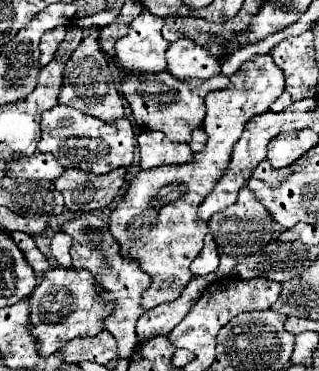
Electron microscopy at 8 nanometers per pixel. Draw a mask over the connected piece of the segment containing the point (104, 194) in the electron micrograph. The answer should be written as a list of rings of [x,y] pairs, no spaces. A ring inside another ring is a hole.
[[[121,167],[113,169],[113,173],[93,177],[93,173],[81,173],[81,169],[65,169],[53,185],[63,195],[69,211],[93,211],[109,207],[119,197],[125,173]]]

